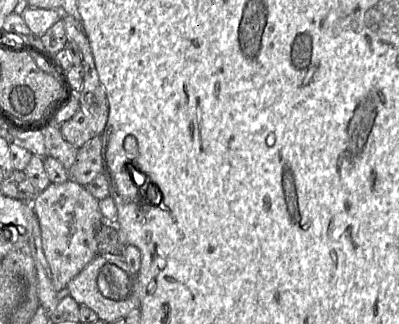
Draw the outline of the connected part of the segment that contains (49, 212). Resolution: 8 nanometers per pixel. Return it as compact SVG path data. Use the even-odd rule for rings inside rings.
M68 179L61 184L50 183L31 203L42 237L42 248L49 264L55 291L67 287L96 256L96 230L102 222L99 200L86 187Z

